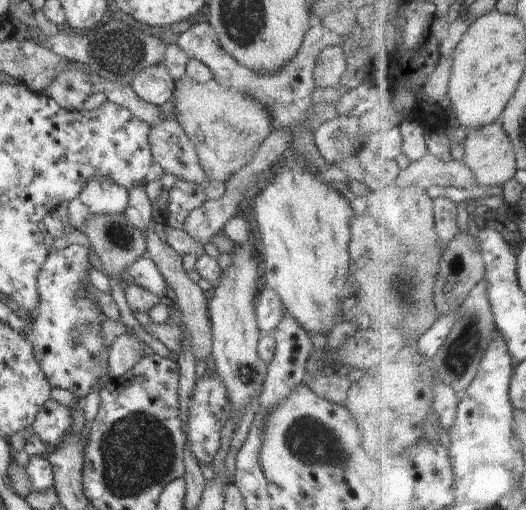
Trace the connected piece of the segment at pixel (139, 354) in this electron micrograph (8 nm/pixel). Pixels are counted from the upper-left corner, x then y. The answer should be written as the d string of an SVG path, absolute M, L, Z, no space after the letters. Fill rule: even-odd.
M126 334L116 338L108 350L108 376L115 380L130 372L147 354L147 344L140 341L136 336Z

